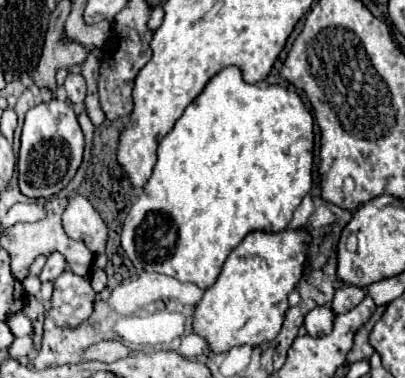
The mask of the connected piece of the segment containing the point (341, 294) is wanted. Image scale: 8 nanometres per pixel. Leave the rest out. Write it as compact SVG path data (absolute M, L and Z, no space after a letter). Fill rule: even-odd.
M342 285L342 287L336 291L334 299L332 299L332 311L334 311L336 315L348 313L348 311L350 311L352 307L356 307L364 297L366 297L364 289L358 289L358 287L354 287L354 285Z

